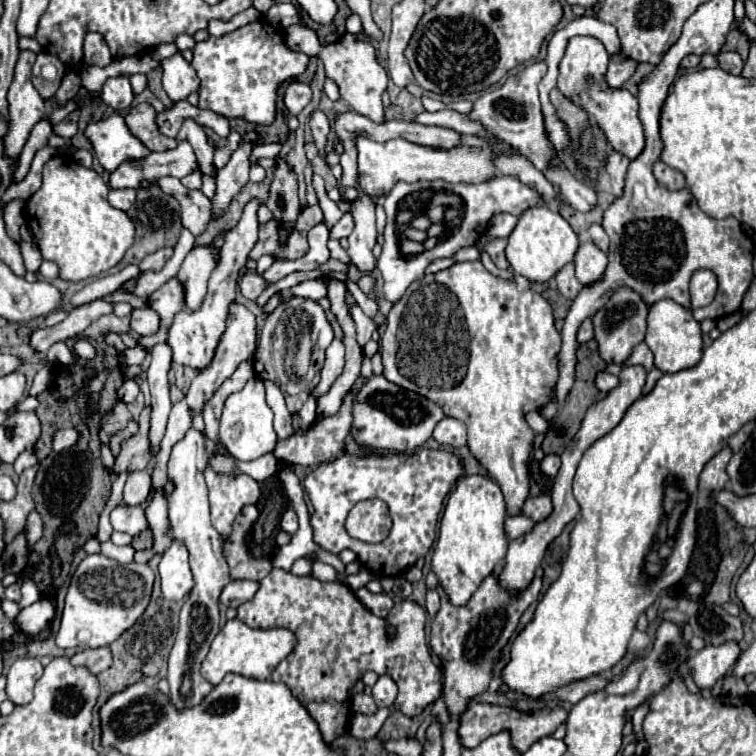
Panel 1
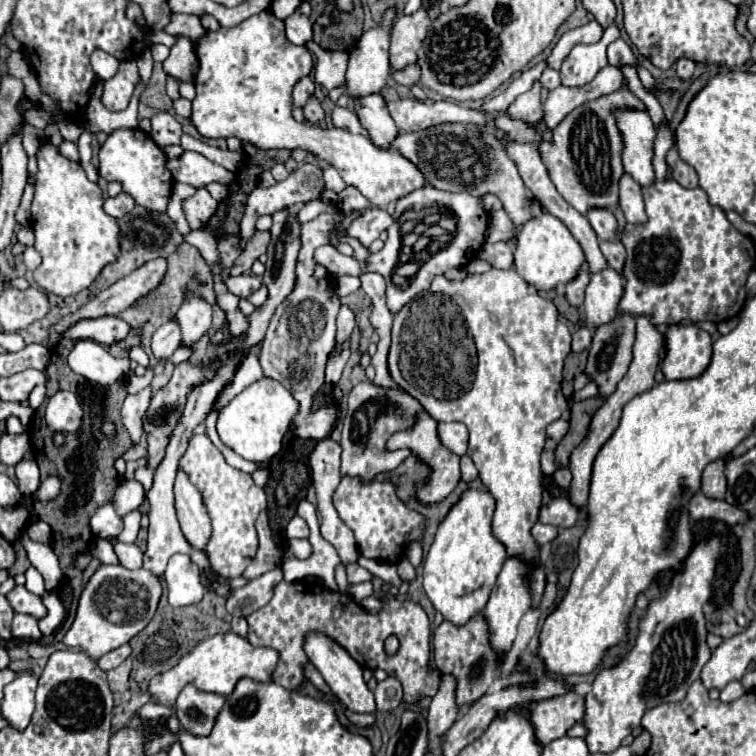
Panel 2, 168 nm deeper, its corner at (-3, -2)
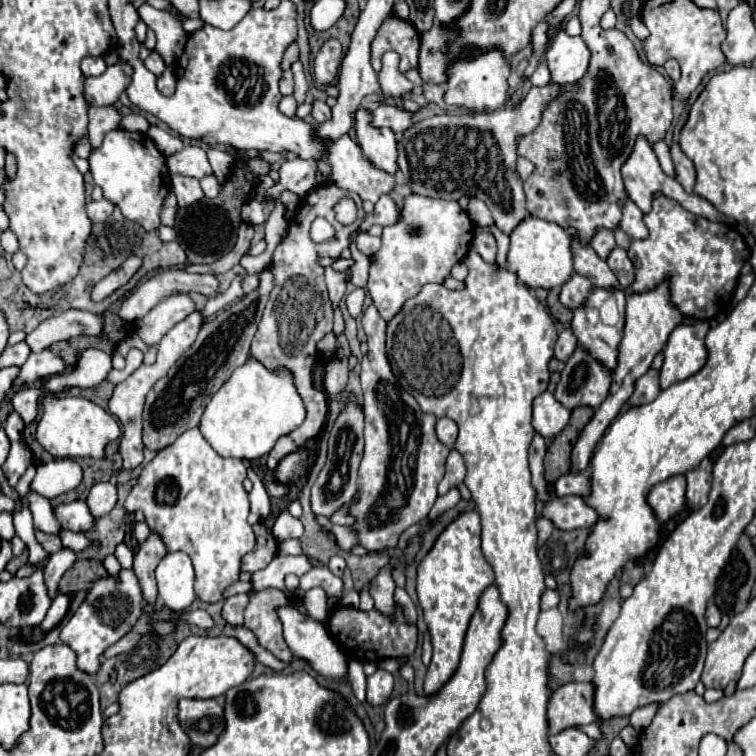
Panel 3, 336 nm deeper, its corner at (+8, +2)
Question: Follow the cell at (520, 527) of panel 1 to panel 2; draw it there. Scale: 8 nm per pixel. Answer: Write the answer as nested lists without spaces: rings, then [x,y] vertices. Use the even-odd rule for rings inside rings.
[[[537,522],[535,526],[533,526],[533,536],[535,536],[535,540],[537,540],[537,544],[549,544],[549,542],[553,542],[555,538],[557,538],[557,528],[555,526],[551,526],[551,524],[541,524],[541,522]]]

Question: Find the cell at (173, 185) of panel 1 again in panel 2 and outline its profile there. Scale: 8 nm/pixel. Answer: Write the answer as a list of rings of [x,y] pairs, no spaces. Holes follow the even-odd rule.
[[[199,188],[191,198],[187,198],[183,202],[183,210],[185,210],[191,230],[199,230],[205,222],[209,222],[209,218],[215,214],[217,206],[219,206],[219,202],[215,198],[211,198],[207,188]]]

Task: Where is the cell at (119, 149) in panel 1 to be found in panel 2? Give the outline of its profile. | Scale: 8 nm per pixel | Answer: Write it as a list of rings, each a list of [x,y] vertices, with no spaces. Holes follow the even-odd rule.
[[[115,130],[107,136],[105,144],[99,150],[99,176],[107,182],[119,182],[123,192],[129,194],[137,206],[143,206],[153,212],[165,212],[171,192],[173,192],[173,176],[165,168],[167,156],[165,152],[151,140],[151,136],[143,130]]]

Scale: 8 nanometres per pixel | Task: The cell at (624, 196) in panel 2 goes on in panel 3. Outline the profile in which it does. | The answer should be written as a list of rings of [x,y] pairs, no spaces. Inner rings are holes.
[[[624,198],[622,200],[622,220],[620,220],[620,228],[630,238],[644,238],[644,236],[648,236],[648,230],[646,230],[644,222],[642,222],[642,212],[640,212],[640,208],[630,198]]]

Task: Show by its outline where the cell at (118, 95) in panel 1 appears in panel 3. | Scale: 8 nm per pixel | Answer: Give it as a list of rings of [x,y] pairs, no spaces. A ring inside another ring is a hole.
[[[120,58],[116,64],[110,64],[102,76],[86,78],[86,86],[84,86],[86,102],[96,106],[116,104],[120,94],[128,88],[132,80],[132,72],[134,72],[132,66]]]

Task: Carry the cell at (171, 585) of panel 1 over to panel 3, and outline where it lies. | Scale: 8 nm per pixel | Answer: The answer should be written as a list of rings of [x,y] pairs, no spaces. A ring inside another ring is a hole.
[[[184,552],[166,554],[156,568],[158,598],[170,610],[186,610],[196,598],[194,568]]]

